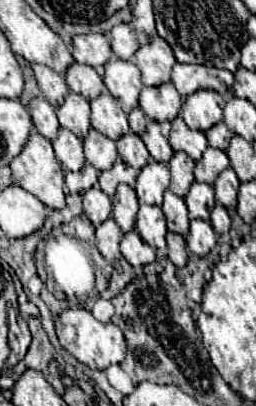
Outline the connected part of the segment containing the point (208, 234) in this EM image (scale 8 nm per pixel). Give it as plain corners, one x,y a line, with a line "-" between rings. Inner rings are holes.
195,219
195,221
191,221
191,229
189,229
189,235
185,237
185,241
187,241
187,247
191,253
205,257
217,245
217,233
213,231
211,223

